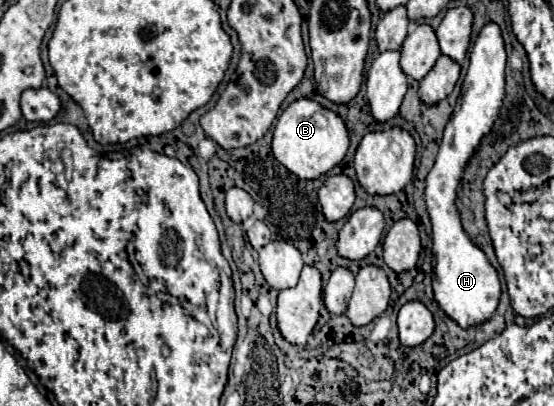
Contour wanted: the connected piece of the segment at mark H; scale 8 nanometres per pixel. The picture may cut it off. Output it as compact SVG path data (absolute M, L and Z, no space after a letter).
M487 23L481 29L469 59L471 63L461 85L461 97L445 127L435 165L425 179L425 203L433 225L433 291L439 307L461 327L471 327L487 321L495 313L501 295L499 275L495 267L463 231L459 209L455 205L463 171L477 151L481 139L491 131L505 99L505 47L501 31L495 23Z

